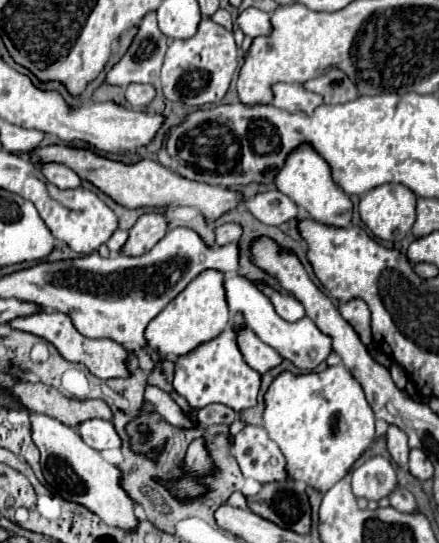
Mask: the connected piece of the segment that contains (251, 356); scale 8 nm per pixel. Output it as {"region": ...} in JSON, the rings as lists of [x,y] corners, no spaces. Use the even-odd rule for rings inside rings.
{"region":[[[249,327],[237,329],[237,345],[245,363],[257,373],[265,373],[281,363],[281,355],[273,347],[265,345]]]}

